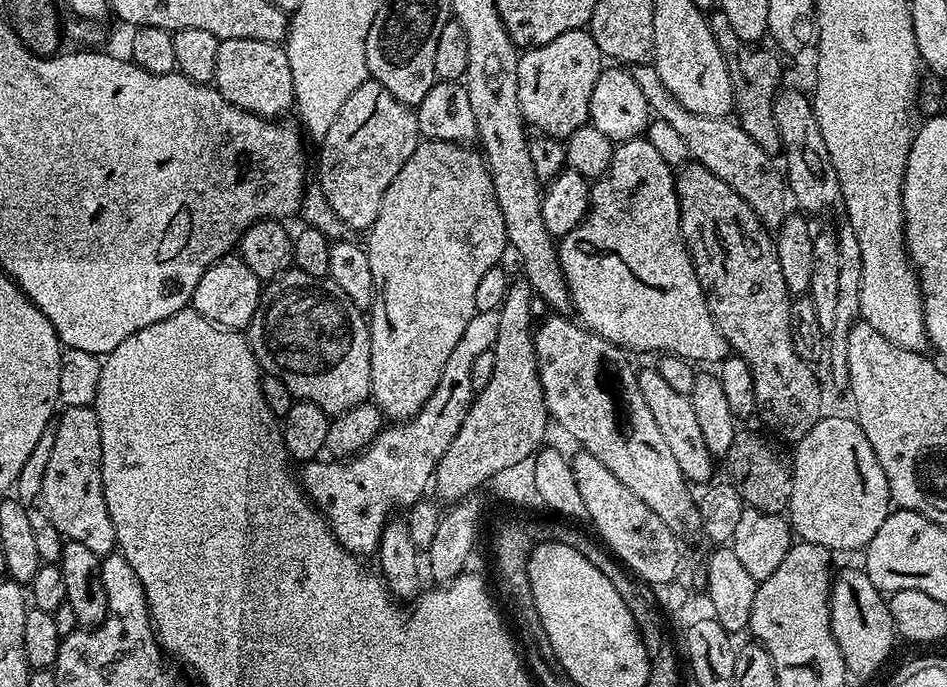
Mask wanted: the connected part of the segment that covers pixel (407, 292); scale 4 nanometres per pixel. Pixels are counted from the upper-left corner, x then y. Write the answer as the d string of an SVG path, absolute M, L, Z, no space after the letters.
M424 140L410 154L410 158L398 170L398 178L390 182L386 194L382 198L382 206L378 210L378 218L374 218L371 228L367 229L366 247L370 258L370 274L374 274L374 294L370 309L370 378L372 379L371 399L392 422L407 422L418 414L418 410L434 394L438 382L442 378L442 370L454 354L454 346L458 346L458 338L462 338L462 330L470 323L470 318L477 311L474 306L474 294L478 290L478 282L486 275L486 270L497 267L504 256L504 248L509 247L506 226L502 222L502 210L498 210L498 198L494 194L492 175L488 173L488 166L484 163L483 155L479 151L462 144L451 144L445 140Z

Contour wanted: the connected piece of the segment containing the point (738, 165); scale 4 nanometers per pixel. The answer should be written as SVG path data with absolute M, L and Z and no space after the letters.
M653 63L632 64L628 69L634 82L642 86L649 111L657 119L670 123L685 139L691 159L706 166L712 174L726 182L758 214L766 228L778 229L788 215L788 191L785 175L777 163L775 166L771 153L762 150L735 121L725 117L698 115L686 110L663 85Z

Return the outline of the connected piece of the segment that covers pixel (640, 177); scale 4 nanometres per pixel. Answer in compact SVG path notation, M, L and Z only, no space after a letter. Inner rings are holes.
M647 138L625 140L615 145L608 172L591 185L588 215L585 216L580 225L574 230L570 230L570 234L562 237L558 244L558 251L560 265L568 283L571 307L574 312L576 308L577 314L581 316L579 319L582 321L583 327L587 328L588 331L596 332L612 344L619 344L621 348L631 350L633 353L635 353L634 351L656 352L655 354L680 356L682 359L695 362L700 366L718 366L730 355L726 338L722 334L722 330L718 330L718 326L706 306L706 298L704 297L702 286L698 282L698 274L692 265L688 248L684 245L682 230L680 229L680 199L676 193L674 170L666 162L662 162L662 157L654 151L654 146L650 146Z

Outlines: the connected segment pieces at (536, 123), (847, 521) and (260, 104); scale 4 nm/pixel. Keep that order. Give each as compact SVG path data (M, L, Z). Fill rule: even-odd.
M575 28L566 34L558 34L554 42L539 44L537 48L529 48L520 52L518 62L518 106L524 115L525 125L536 127L537 133L567 138L581 126L589 123L590 94L594 94L594 82L598 82L598 74L602 70L602 57L594 42L591 31Z
M825 415L801 440L795 441L794 448L796 453L790 456L792 489L786 509L793 533L805 544L817 544L836 554L867 548L878 534L878 526L886 522L893 503L886 474L882 474L874 446L870 446L860 425L849 417Z
M254 38L221 40L214 87L234 106L265 118L280 118L294 104L294 82L288 53L279 43Z

